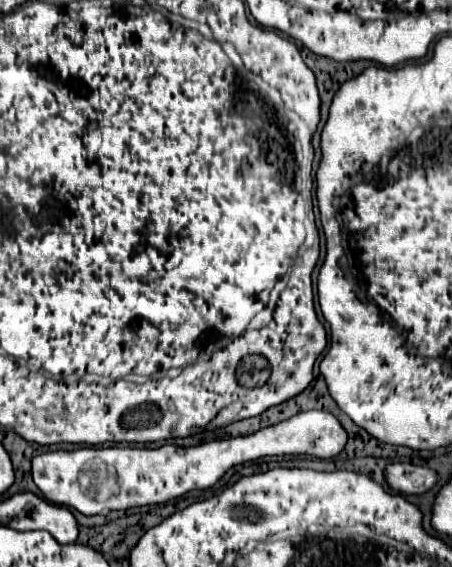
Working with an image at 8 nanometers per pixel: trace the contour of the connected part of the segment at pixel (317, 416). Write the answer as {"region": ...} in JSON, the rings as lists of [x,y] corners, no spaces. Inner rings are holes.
{"region":[[[305,411],[253,435],[203,443],[197,447],[165,444],[155,449],[137,447],[87,447],[75,451],[51,451],[33,459],[33,481],[41,493],[57,505],[73,507],[83,515],[99,515],[105,509],[119,511],[151,503],[165,503],[191,489],[207,489],[233,467],[264,456],[335,458],[347,443],[347,431],[327,411]]]}

